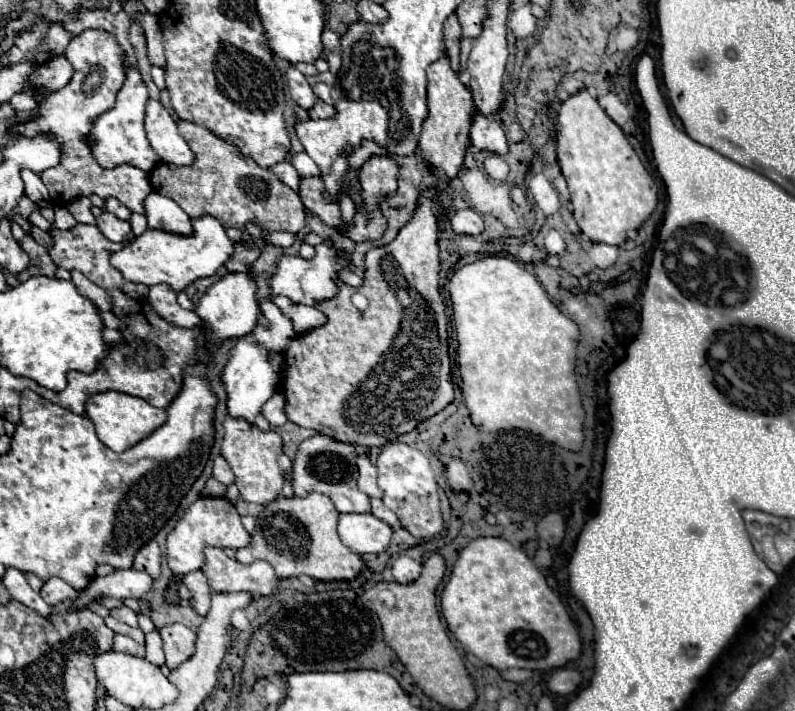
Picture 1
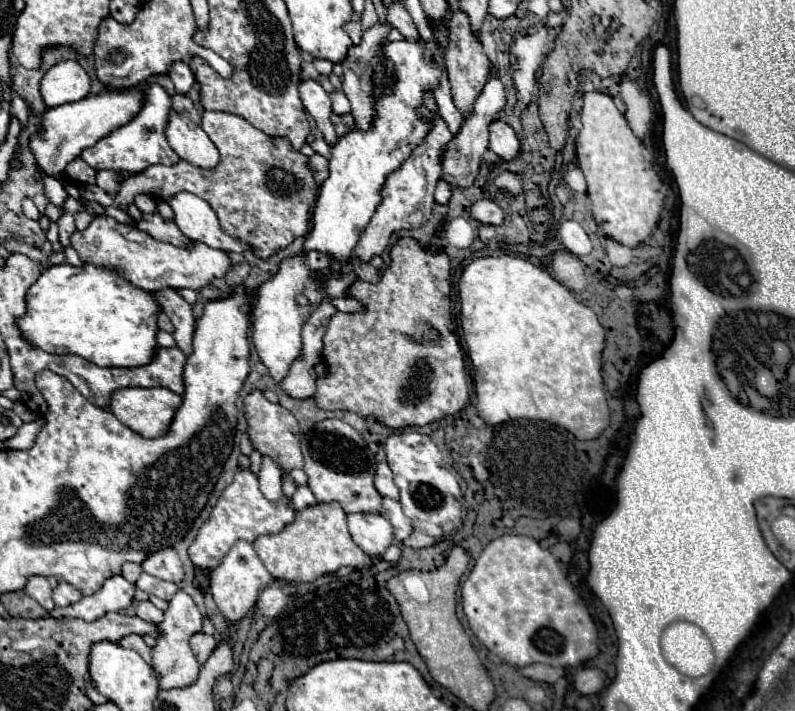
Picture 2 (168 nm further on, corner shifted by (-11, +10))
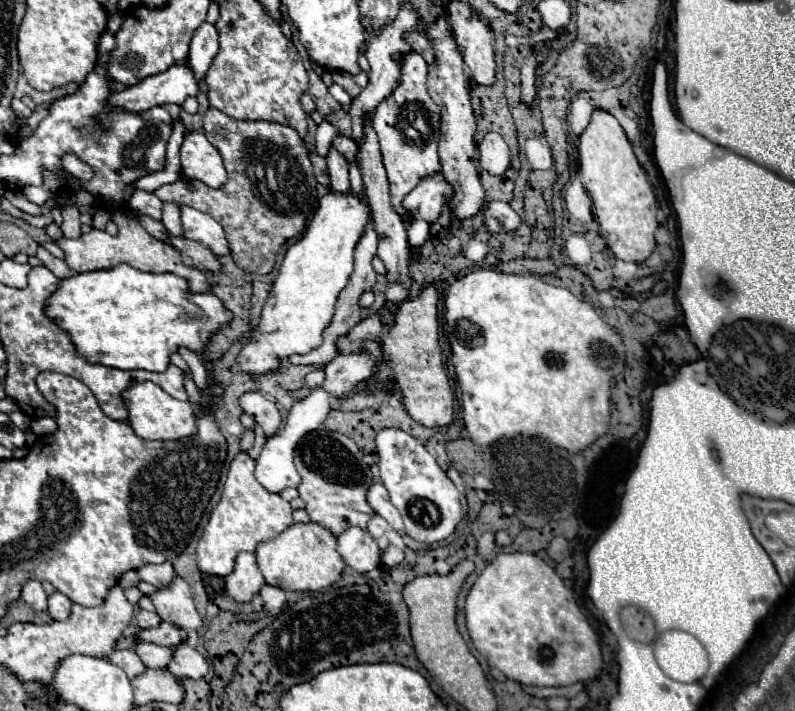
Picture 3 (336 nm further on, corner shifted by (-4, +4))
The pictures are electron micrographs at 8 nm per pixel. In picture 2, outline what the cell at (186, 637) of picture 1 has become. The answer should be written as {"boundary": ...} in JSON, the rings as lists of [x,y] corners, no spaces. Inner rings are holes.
{"boundary":[[[196,632],[190,636],[190,648],[192,648],[192,654],[196,656],[198,664],[204,664],[206,658],[210,656],[210,652],[214,650],[214,636],[210,634],[204,634],[204,632]]]}

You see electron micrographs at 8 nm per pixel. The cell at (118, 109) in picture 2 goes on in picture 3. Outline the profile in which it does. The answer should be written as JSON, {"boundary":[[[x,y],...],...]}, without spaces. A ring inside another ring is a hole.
{"boundary":[[[189,62],[173,64],[167,72],[155,74],[139,82],[139,86],[129,86],[123,90],[113,92],[111,102],[113,106],[123,106],[131,112],[143,112],[151,106],[163,104],[183,104],[187,96],[199,94],[199,80],[193,74]]]}

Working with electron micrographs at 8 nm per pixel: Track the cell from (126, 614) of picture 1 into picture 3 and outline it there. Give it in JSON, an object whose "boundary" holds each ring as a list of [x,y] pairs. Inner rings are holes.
{"boundary":[[[139,610],[137,612],[137,624],[139,624],[139,628],[155,628],[161,624],[161,618],[155,612]]]}

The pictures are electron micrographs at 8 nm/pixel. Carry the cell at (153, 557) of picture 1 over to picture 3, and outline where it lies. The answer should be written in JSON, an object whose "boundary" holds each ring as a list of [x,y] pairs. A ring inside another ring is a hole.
{"boundary":[[[163,562],[163,564],[145,564],[137,570],[137,574],[141,580],[145,580],[157,588],[165,588],[171,582],[171,578],[175,576],[175,570],[173,570],[171,562]]]}

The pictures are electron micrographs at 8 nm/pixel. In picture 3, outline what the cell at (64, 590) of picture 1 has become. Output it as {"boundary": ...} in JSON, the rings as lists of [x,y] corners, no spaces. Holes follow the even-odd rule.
{"boundary":[[[55,592],[55,594],[49,596],[49,608],[47,608],[47,612],[49,612],[49,616],[53,620],[65,620],[69,616],[69,612],[71,612],[71,606],[73,606],[73,602],[65,594]]]}

